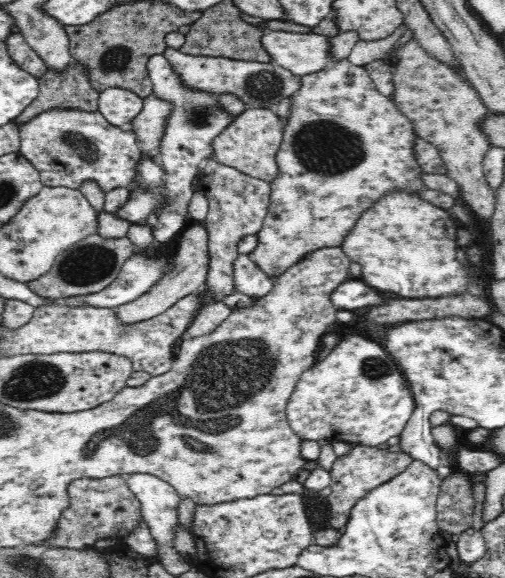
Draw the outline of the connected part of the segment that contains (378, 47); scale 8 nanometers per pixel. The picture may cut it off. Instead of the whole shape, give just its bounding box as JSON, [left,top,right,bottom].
[347,22,408,66]

